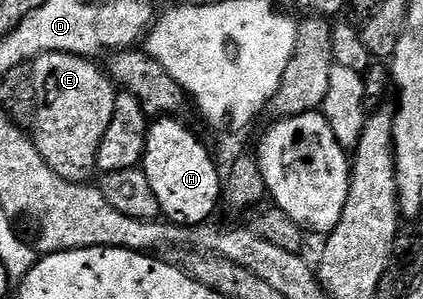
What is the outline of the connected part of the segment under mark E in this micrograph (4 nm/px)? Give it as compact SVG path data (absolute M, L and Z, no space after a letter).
M65 52L42 54L30 64L31 77L36 83L36 118L30 135L36 141L36 149L38 154L42 154L46 166L50 166L58 178L66 178L66 182L75 184L89 183L93 179L91 176L97 175L98 146L102 146L102 138L106 138L106 130L110 127L110 118L114 118L118 89L109 80L107 71L96 64L99 63L95 59Z

